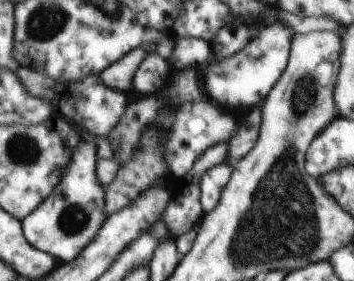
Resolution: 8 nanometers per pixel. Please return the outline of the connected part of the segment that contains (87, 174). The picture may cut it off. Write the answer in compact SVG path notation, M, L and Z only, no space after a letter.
M95 140L80 142L59 188L22 222L23 234L31 246L60 258L63 263L74 261L98 236L109 217L107 190L100 182L96 151Z

